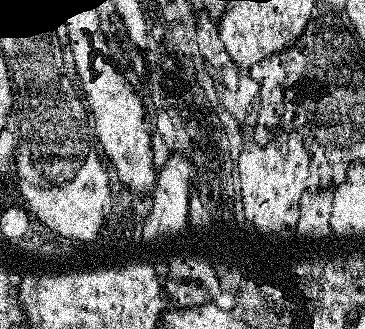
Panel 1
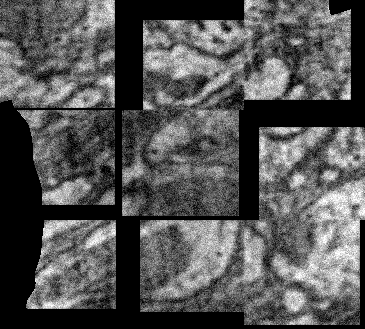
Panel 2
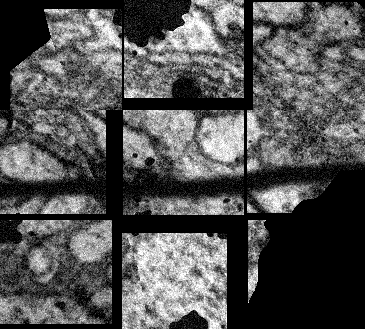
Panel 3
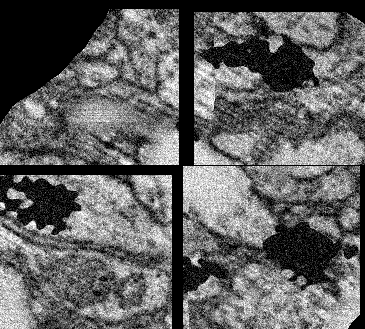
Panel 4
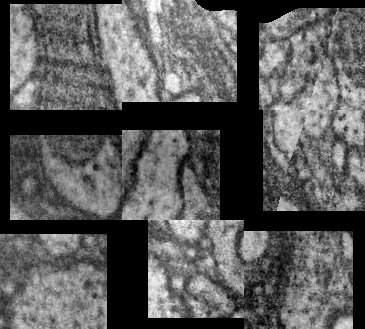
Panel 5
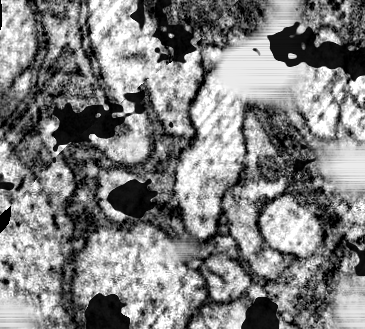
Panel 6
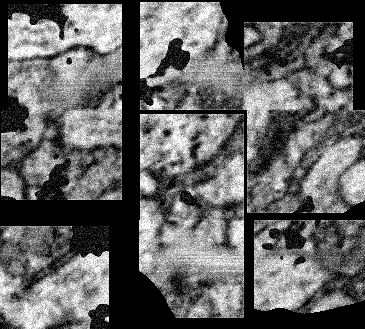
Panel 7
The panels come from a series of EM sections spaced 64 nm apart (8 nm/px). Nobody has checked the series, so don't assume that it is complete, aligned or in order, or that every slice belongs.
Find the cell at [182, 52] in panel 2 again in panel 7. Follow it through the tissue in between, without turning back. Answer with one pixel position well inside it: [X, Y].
[268, 109]

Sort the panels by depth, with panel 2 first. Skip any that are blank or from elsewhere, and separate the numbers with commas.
2, 3, 1, 5, 6, 4, 7

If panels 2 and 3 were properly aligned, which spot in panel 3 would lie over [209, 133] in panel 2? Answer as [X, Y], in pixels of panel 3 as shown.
[145, 136]

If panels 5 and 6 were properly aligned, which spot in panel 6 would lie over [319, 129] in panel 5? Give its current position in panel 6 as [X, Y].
[328, 138]

